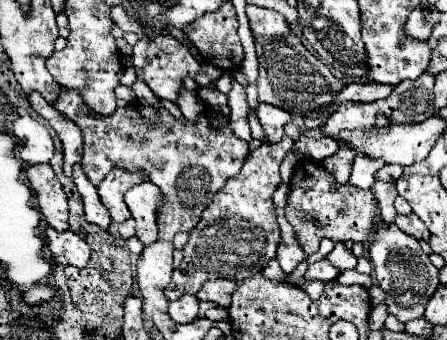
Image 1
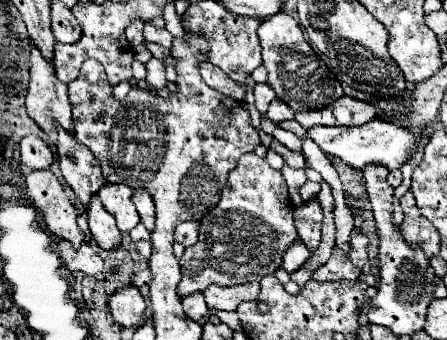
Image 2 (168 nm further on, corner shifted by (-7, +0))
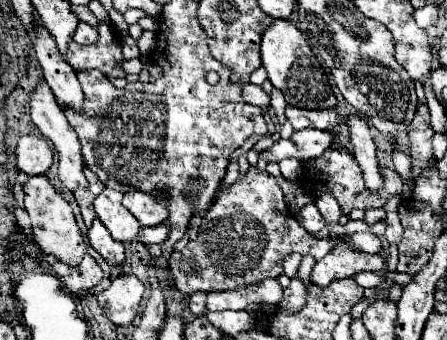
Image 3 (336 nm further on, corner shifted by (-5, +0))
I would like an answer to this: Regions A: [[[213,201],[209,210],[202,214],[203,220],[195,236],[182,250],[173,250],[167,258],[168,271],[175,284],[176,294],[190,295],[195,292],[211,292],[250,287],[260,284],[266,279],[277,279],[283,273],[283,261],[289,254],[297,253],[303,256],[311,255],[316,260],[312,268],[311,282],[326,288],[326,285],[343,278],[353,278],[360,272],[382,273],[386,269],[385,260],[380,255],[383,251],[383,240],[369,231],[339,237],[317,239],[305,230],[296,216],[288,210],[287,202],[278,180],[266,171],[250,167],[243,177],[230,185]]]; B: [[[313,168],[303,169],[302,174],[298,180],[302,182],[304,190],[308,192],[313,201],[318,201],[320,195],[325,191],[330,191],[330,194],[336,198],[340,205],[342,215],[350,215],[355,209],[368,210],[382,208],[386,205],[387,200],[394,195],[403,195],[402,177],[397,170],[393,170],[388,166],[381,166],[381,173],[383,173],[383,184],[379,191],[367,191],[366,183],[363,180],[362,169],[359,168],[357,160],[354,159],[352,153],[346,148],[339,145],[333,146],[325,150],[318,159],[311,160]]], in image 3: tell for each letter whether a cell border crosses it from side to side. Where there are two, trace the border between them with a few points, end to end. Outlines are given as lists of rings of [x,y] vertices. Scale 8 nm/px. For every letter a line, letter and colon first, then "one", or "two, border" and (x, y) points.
A: two, border (379, 255), (361, 250), (346, 240), (341, 240), (316, 260)
B: one

